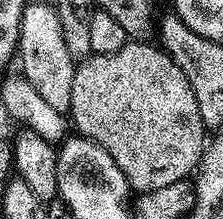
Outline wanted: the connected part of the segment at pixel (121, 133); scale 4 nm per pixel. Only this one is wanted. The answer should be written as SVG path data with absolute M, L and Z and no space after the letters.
M132 39L129 40L127 45L122 47L122 51L114 51L114 55L93 53L91 57L79 62L74 71L74 87L70 91L70 107L68 108L70 121L74 126L75 132L79 136L88 137L94 143L101 145L110 155L110 159L114 159L114 163L118 163L122 175L126 175L129 186L137 194L158 191L158 187L167 187L170 183L189 180L197 172L206 148L206 140L204 141L206 130L202 115L198 111L198 99L194 99L194 87L190 87L186 75L182 75L182 67L178 67L178 63L174 63L174 59L170 59L170 55L165 53L159 44L152 43L152 45L147 45L148 43L144 39Z

